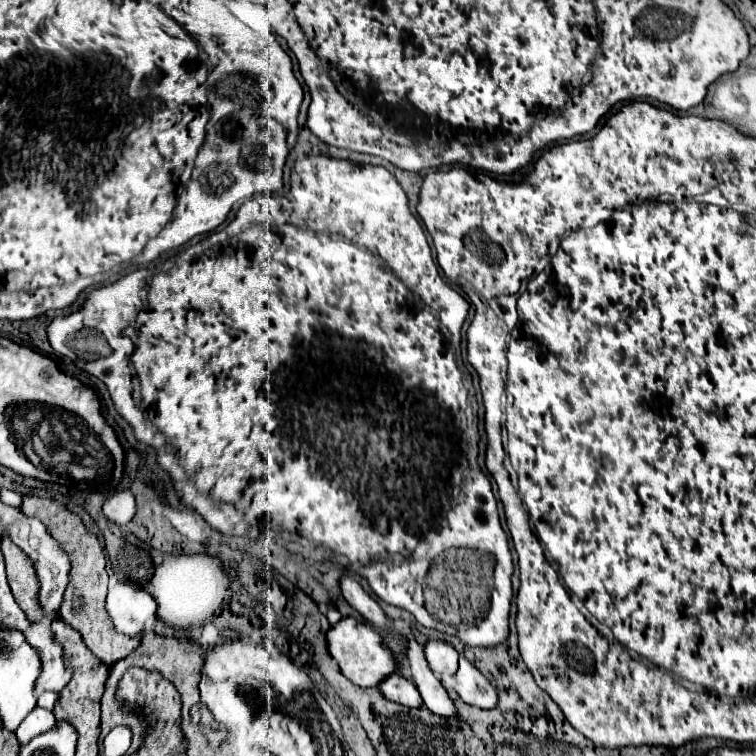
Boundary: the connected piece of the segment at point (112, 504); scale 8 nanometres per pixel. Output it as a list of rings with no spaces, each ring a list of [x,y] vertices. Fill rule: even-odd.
[[[119,489],[117,493],[109,495],[103,503],[103,515],[115,521],[117,525],[125,527],[135,515],[135,499],[129,489]]]

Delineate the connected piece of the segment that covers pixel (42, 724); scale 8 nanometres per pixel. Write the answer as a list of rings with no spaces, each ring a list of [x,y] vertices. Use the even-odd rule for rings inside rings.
[[[35,707],[35,709],[23,719],[23,723],[19,725],[17,739],[19,739],[19,743],[27,744],[33,737],[51,731],[53,725],[55,725],[55,717],[51,715],[51,711],[41,709],[41,707]]]

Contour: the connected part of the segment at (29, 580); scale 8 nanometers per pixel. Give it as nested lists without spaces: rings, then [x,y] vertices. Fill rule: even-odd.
[[[11,539],[1,541],[5,563],[7,563],[7,579],[13,593],[19,593],[19,607],[31,621],[39,621],[45,613],[37,603],[39,583],[35,577],[35,569],[31,561],[11,543]]]

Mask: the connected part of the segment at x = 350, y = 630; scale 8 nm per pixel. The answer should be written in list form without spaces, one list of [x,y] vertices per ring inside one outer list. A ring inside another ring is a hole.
[[[353,617],[341,619],[327,631],[327,649],[329,655],[337,661],[341,673],[357,687],[377,687],[379,679],[385,679],[395,671],[395,665],[391,665],[391,651],[379,643],[379,635],[375,635],[367,623],[359,623]]]

